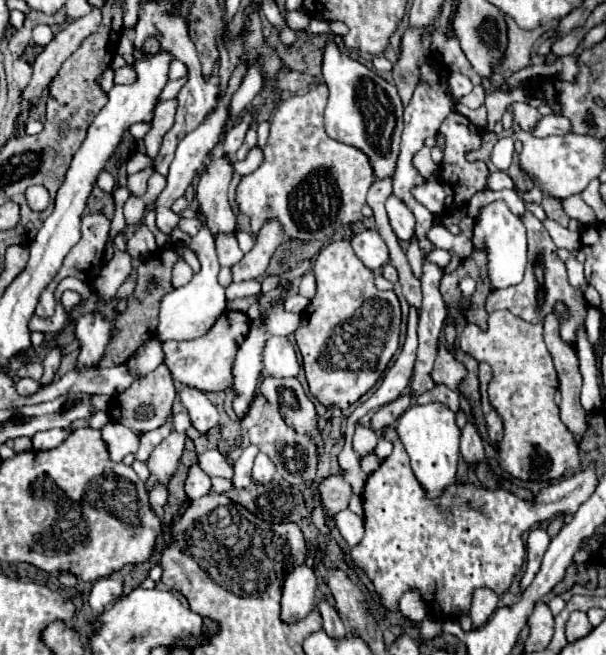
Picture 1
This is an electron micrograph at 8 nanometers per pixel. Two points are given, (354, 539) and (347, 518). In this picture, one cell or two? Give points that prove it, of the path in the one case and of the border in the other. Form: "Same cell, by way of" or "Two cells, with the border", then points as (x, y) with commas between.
Same cell, by way of (349, 529)

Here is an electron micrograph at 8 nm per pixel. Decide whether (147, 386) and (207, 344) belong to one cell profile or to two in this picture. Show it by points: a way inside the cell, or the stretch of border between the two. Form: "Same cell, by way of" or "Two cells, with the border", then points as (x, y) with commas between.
Two cells, with the border (164, 362), (170, 368), (170, 373), (172, 374), (173, 380), (175, 382)

